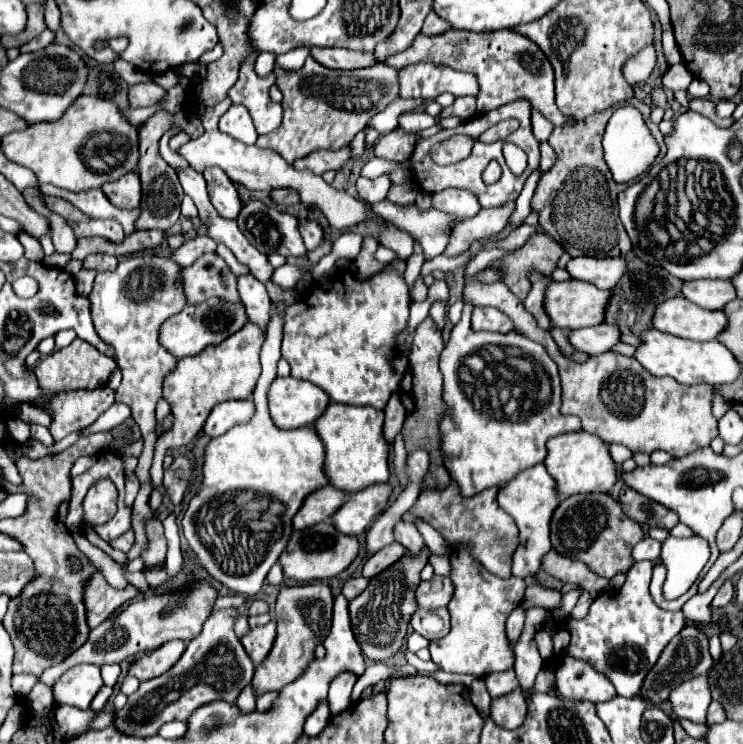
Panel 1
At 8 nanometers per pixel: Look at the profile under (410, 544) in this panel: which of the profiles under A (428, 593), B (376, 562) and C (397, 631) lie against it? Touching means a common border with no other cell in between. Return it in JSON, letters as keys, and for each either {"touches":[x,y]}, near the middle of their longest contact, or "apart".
{"A":"apart","B":{"touches":[402,545]},"C":{"touches":[416,555]}}

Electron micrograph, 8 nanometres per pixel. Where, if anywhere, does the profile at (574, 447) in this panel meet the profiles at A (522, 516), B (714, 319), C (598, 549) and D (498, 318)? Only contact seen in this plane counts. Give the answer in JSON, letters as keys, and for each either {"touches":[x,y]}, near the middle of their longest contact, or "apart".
{"A":{"touches":[553,479]},"B":"apart","C":{"touches":[585,493]},"D":"apart"}

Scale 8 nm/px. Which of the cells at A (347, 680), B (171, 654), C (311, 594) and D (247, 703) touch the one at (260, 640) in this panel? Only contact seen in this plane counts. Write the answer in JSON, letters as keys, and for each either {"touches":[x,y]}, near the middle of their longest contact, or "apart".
{"A":"apart","B":"apart","C":{"touches":[273,642]},"D":"apart"}

